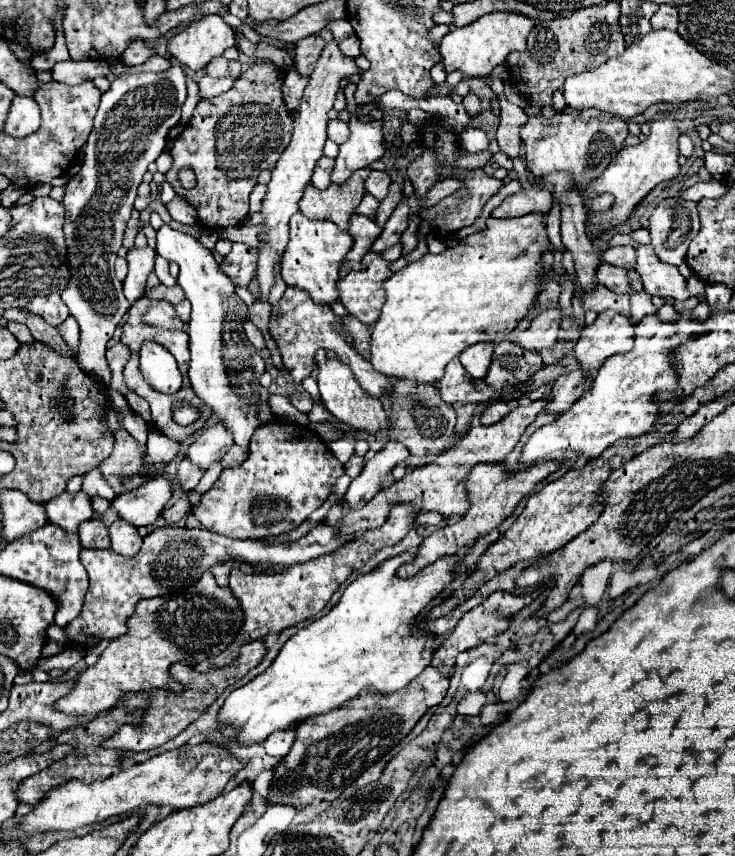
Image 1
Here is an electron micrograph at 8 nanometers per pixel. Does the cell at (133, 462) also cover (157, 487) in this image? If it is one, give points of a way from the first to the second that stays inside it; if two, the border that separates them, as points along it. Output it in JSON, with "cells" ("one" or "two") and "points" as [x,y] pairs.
{"cells":"two","points":[[115,497],[127,494],[132,490],[137,490],[157,475],[163,475]]}

